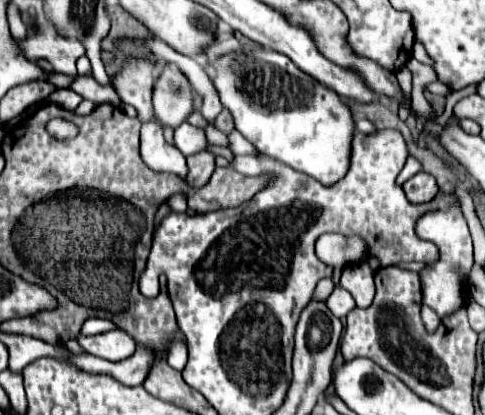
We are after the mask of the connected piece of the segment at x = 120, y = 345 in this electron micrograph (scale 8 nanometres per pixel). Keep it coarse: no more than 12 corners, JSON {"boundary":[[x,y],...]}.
{"boundary":[[122,329],[78,337],[86,353],[122,361],[136,349]]}

